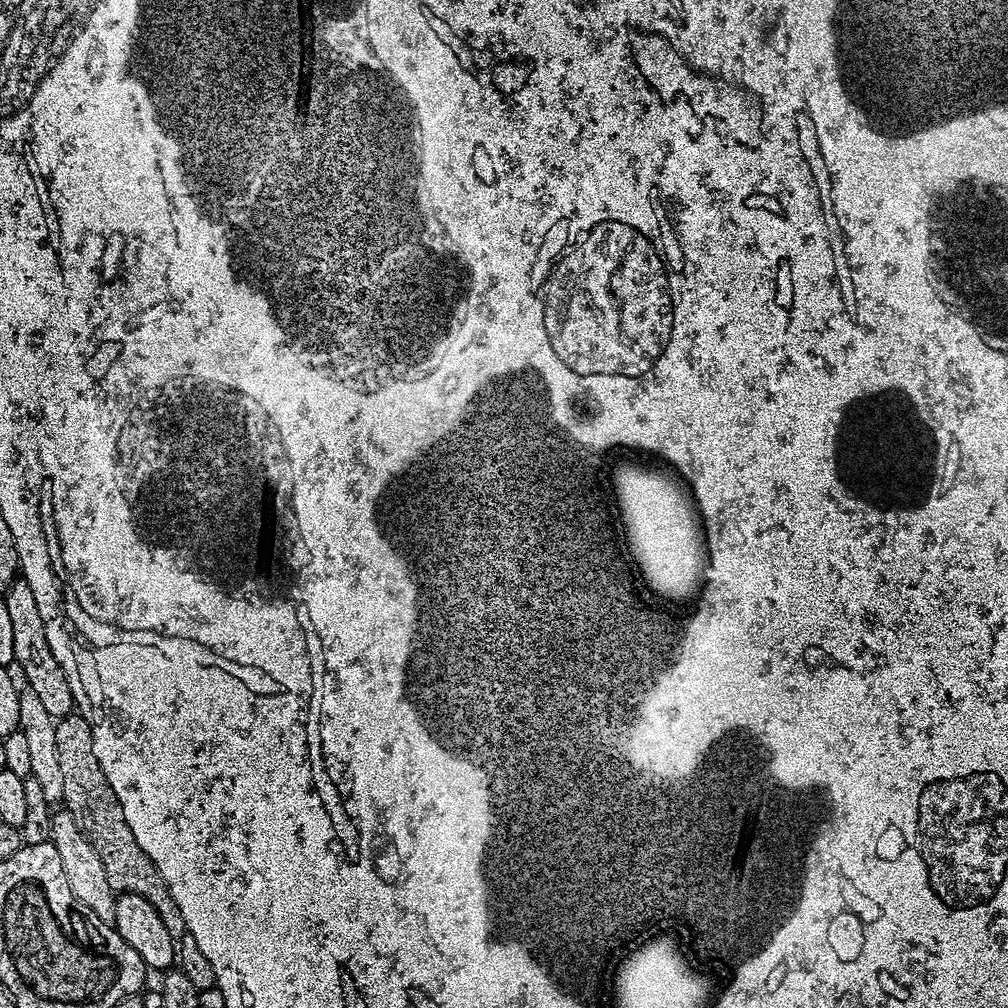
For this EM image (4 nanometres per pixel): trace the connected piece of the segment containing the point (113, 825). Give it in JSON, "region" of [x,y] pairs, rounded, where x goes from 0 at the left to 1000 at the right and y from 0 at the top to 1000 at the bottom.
{"region":[[[78,708],[61,710],[56,716],[54,733],[58,739],[58,756],[62,760],[63,797],[78,813],[80,822],[97,845],[112,884],[115,887],[141,887],[141,891],[145,891],[145,895],[157,903],[157,911],[161,911],[161,916],[172,931],[184,928],[183,912],[181,903],[177,903],[177,895],[173,895],[169,889],[161,867],[157,867],[157,859],[153,859],[145,843],[137,839],[137,831],[133,831],[133,823],[129,823],[129,815],[125,815],[125,808],[121,808],[121,800],[113,784],[109,784],[105,768],[101,768],[101,760],[97,760],[89,716],[85,716],[85,712]]]}

